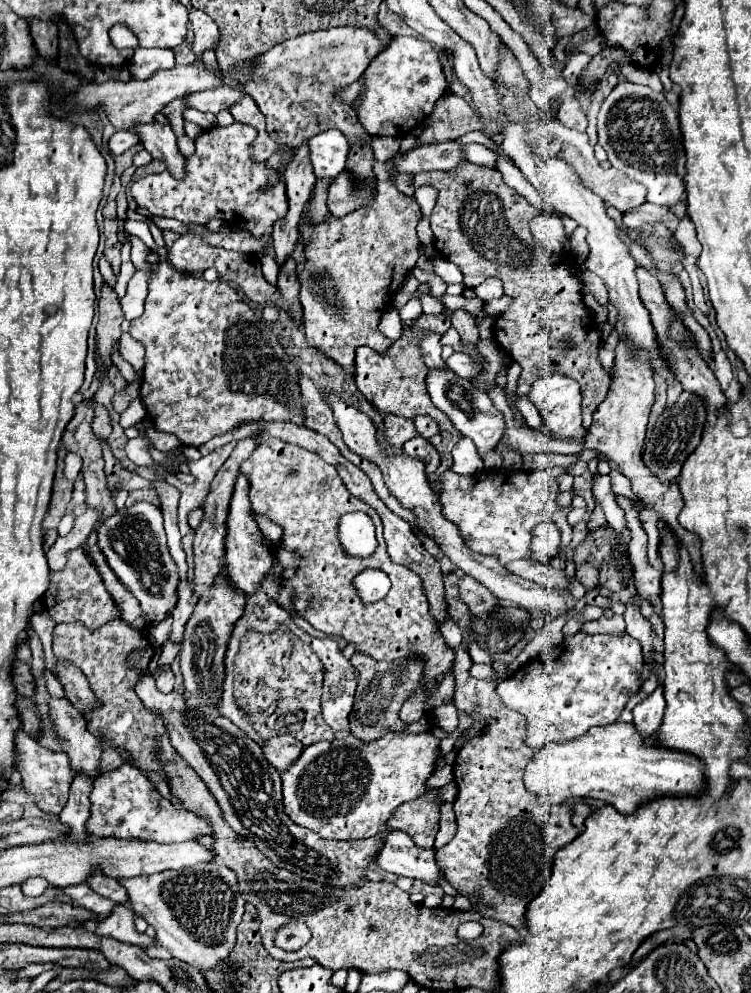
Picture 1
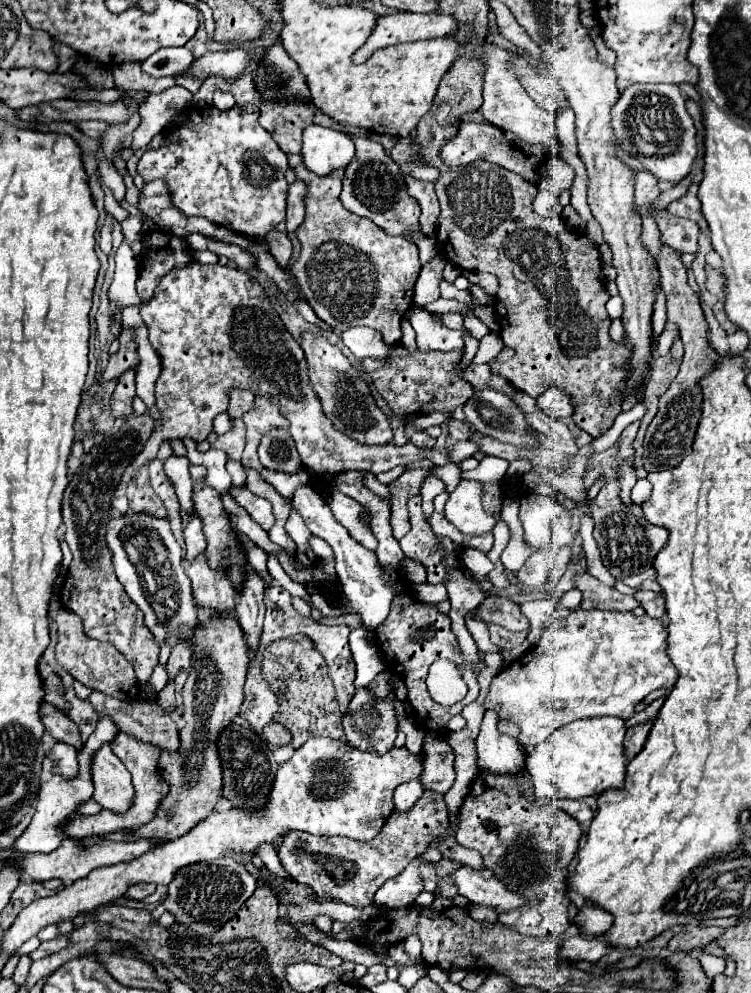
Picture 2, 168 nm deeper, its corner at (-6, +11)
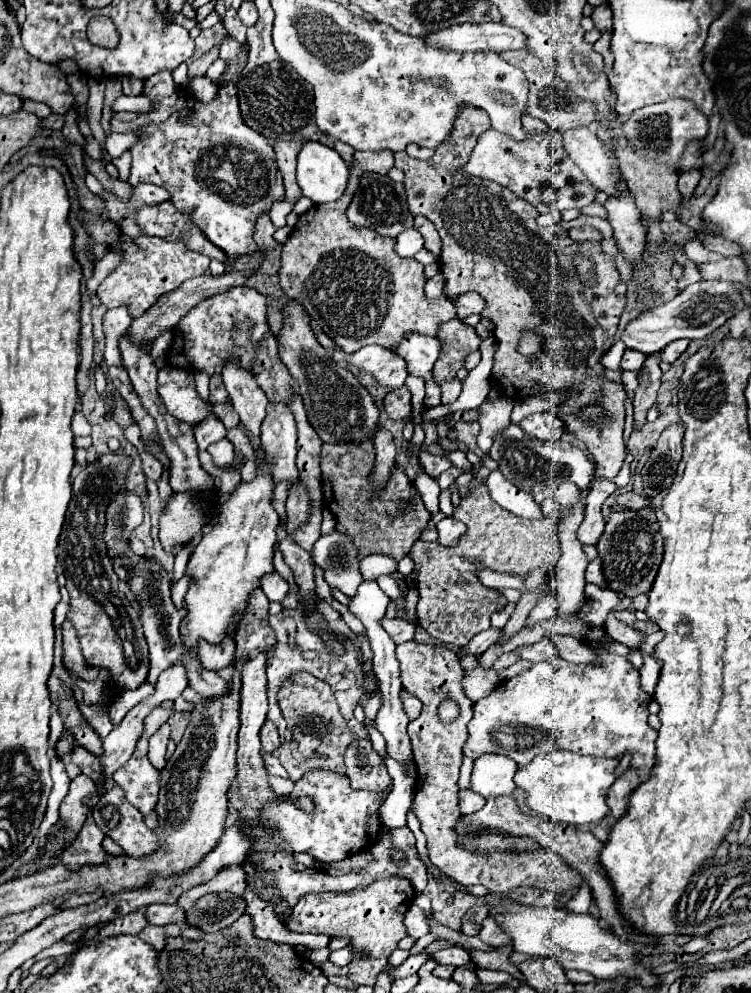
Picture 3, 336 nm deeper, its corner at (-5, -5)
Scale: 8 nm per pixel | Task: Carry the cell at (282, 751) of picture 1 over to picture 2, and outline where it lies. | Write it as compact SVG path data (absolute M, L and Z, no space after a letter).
M269 722L269 724L265 726L265 730L263 730L263 736L265 736L267 742L271 742L271 744L279 744L279 746L291 742L291 734L289 734L289 730L283 728L279 722Z

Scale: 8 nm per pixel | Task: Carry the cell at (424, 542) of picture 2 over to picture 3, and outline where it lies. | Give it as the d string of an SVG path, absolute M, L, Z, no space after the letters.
M484 484L478 486L468 498L461 498L453 517L467 526L460 544L444 548L438 542L418 540L414 542L408 556L414 562L416 586L420 592L416 614L422 622L422 628L426 628L442 644L466 646L470 638L490 628L490 614L496 612L498 606L506 606L502 596L496 596L480 584L476 568L486 566L498 572L526 576L544 562L552 566L558 562L558 540L552 518L520 518L496 504Z

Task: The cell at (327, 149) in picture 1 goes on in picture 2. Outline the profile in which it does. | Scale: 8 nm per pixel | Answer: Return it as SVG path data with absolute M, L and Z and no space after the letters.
M307 126L303 130L301 156L305 168L317 176L327 176L331 170L345 168L353 160L355 146L351 138L339 130Z

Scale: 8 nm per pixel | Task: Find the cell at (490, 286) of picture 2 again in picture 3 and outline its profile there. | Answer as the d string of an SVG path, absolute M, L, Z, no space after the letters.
M476 292L462 294L456 304L458 304L458 310L456 310L458 318L466 318L468 314L482 314L482 310L486 308L484 298L480 294L476 294Z

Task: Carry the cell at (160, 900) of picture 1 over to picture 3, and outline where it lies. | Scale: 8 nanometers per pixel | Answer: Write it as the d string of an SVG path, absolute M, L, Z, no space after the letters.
M232 892L204 894L196 900L194 908L186 912L186 924L202 930L204 934L214 934L228 928L246 912L246 900Z

